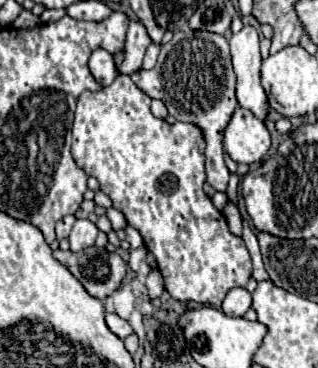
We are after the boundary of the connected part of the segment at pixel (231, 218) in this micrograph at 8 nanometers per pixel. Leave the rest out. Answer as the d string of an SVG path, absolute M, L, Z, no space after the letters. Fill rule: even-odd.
M228 200L228 204L224 206L222 214L224 214L226 220L228 220L228 228L230 228L230 232L236 234L236 236L240 236L240 234L242 234L242 218L240 218L240 212L238 212L236 204Z

